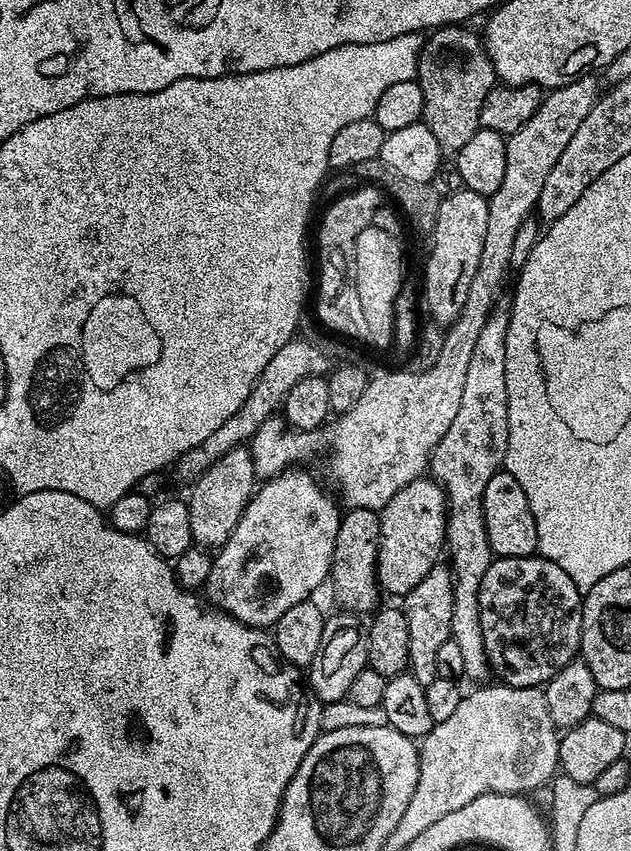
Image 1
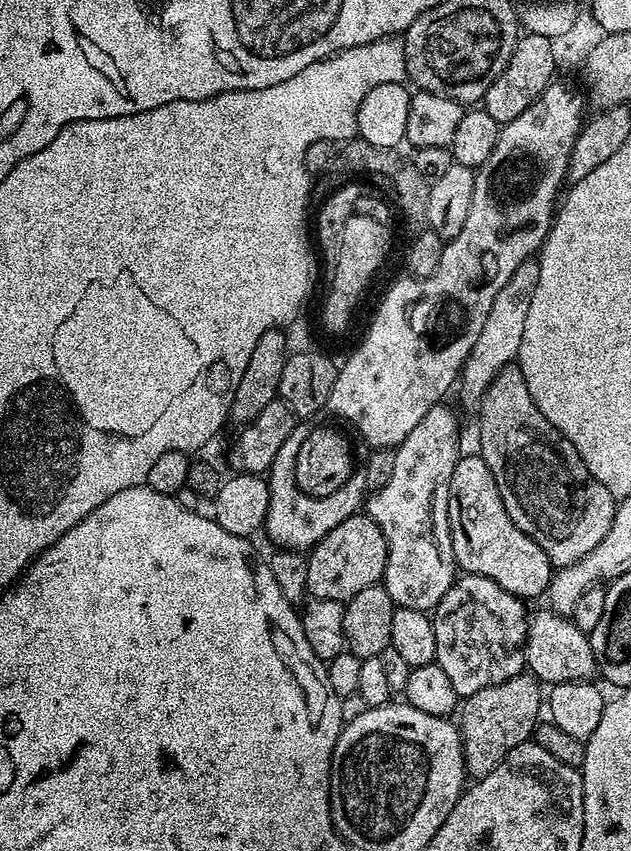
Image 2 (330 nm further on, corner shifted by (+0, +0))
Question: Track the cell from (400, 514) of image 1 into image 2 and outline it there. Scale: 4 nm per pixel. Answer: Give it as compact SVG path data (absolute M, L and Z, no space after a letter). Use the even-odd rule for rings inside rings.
M357 514L346 518L346 522L334 526L334 530L330 530L330 534L326 534L326 538L319 540L307 553L307 595L317 600L346 602L354 598L358 590L366 590L366 586L383 581L387 557L386 538L369 516Z

